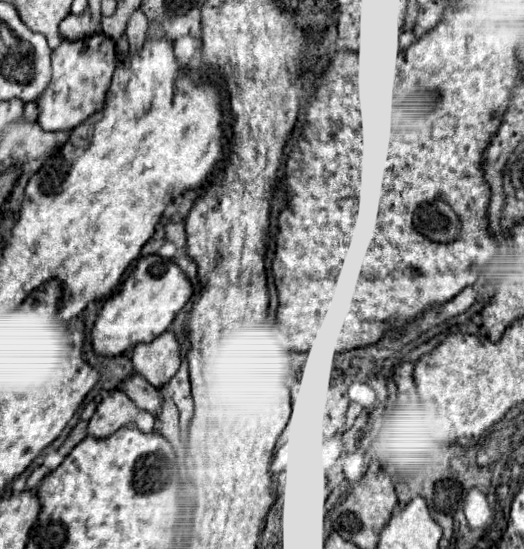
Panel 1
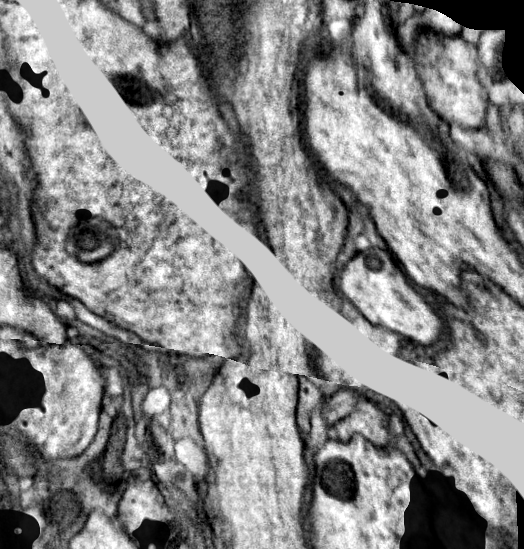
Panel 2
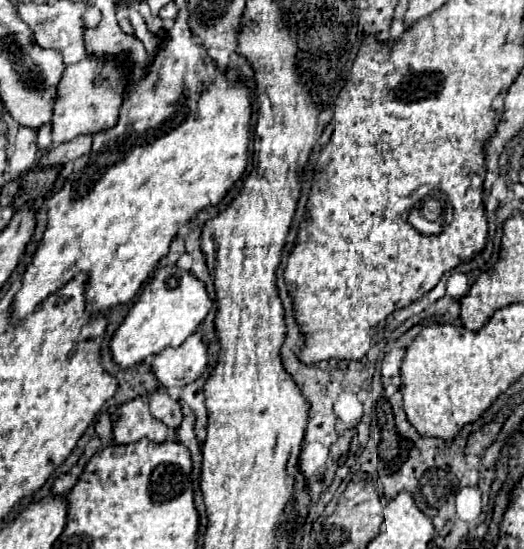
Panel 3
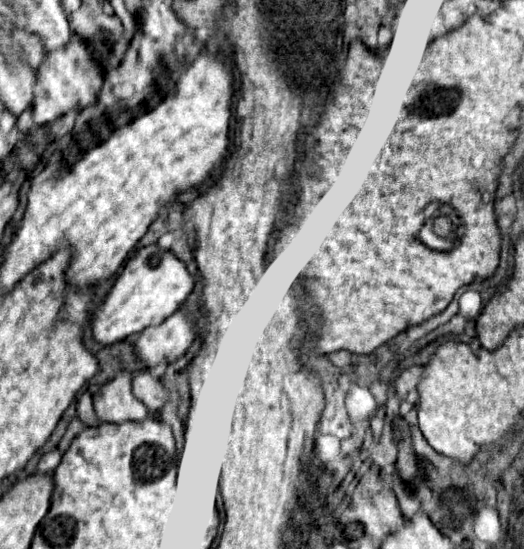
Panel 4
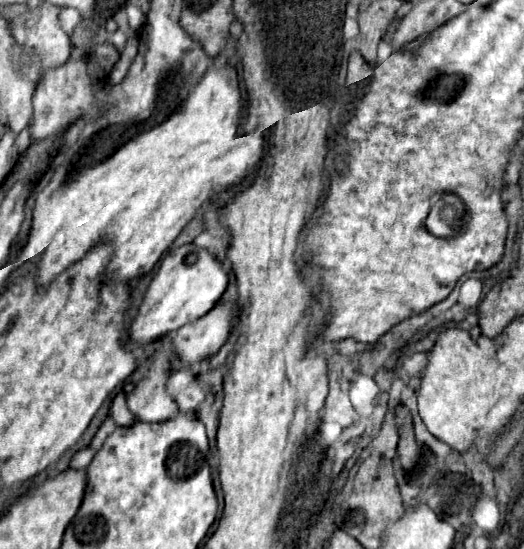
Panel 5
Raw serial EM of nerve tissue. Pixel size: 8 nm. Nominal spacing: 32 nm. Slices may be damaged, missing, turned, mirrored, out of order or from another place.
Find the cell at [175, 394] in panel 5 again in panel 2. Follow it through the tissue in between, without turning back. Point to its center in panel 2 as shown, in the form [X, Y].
[336, 407]

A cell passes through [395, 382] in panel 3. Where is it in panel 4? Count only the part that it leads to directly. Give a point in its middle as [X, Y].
[407, 381]

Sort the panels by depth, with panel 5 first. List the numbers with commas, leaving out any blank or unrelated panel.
5, 4, 3, 2, 1

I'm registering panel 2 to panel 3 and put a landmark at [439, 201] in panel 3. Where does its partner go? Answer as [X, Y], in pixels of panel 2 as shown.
[77, 234]

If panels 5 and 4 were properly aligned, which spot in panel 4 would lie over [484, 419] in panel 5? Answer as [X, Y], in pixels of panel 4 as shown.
[486, 434]

